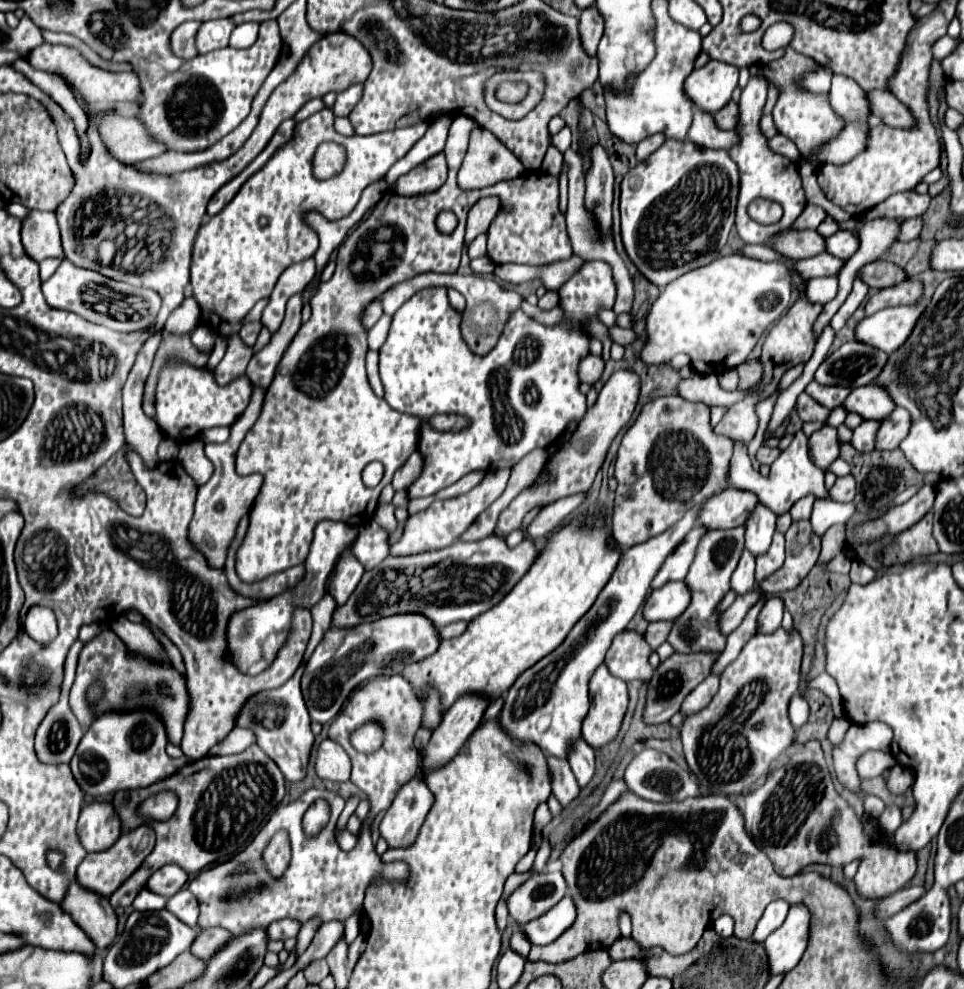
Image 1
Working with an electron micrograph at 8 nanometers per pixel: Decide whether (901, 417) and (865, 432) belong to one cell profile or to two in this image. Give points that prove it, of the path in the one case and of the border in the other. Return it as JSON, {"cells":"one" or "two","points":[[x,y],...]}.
{"cells":"two","points":[[875,450],[875,436],[876,431],[878,431],[878,429],[880,428],[880,422]]}

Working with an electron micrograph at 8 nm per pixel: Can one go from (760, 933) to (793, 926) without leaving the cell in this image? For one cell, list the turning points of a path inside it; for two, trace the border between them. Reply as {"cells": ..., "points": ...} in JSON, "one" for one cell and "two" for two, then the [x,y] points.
{"cells":"two","points":[[763,944],[770,933],[773,933],[778,927],[782,926],[782,923],[784,923],[788,916],[790,906]]}

